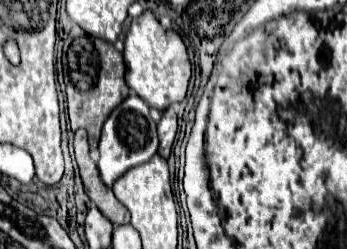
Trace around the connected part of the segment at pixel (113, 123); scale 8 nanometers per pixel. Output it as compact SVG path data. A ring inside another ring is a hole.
M131 94L109 114L109 118L103 124L103 132L99 140L101 156L97 162L101 180L107 186L113 186L113 182L119 176L123 176L129 168L147 162L155 152L157 152L157 130L155 130L155 122L149 116L149 106L137 94Z

